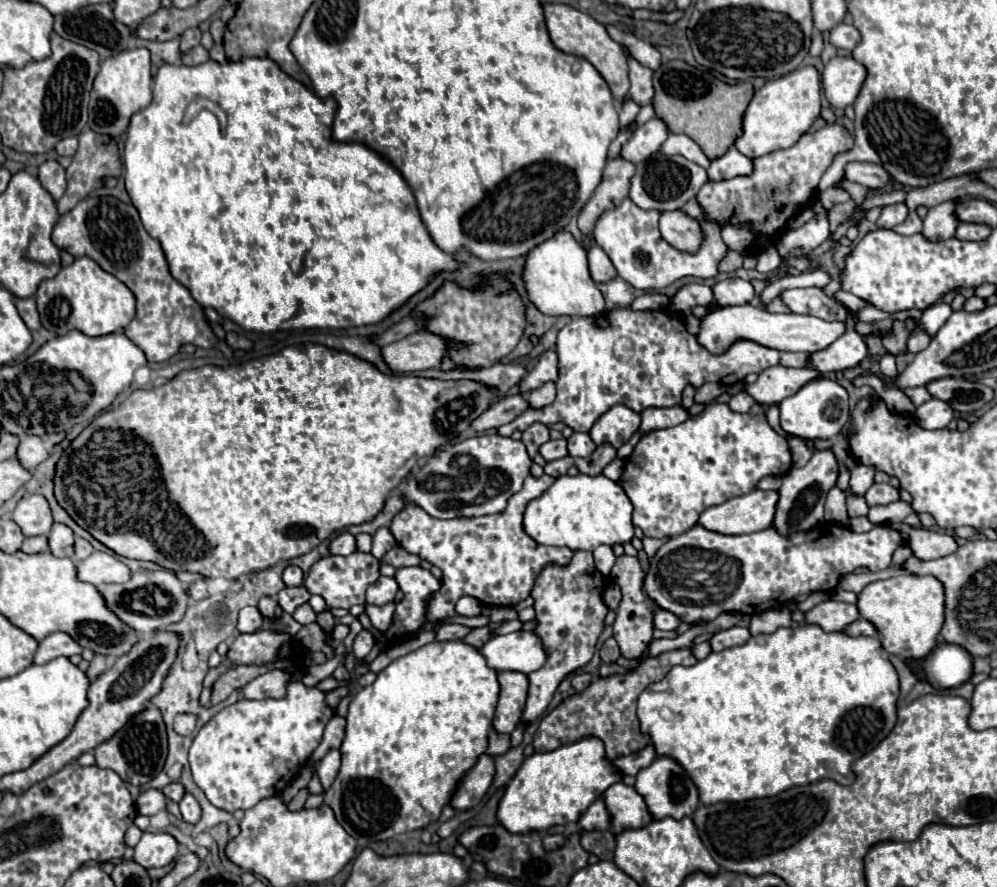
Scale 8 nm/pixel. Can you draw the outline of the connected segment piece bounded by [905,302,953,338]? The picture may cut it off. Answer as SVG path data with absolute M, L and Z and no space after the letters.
M937 302L931 308L925 308L921 314L921 320L915 318L905 318L905 328L909 330L909 334L913 334L917 328L921 328L925 334L929 334L931 338L935 338L935 334L939 332L939 328L947 322L947 318L953 314L953 308L945 302Z

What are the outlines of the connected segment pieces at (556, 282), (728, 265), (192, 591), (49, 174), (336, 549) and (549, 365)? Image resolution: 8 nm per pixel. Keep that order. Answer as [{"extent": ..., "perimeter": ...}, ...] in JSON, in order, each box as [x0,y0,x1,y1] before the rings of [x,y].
[{"extent":[523,230,607,326],"perimeter":[[[559,230],[551,240],[537,244],[525,256],[523,266],[523,282],[527,298],[535,304],[541,314],[547,316],[595,316],[601,326],[607,326],[605,314],[605,300],[599,292],[597,284],[589,276],[587,268],[587,252],[585,248],[573,238],[571,232]]]},{"extent":[719,250,743,272],"perimeter":[[[729,250],[729,252],[727,252],[727,256],[723,258],[723,262],[719,264],[719,272],[733,272],[733,270],[741,268],[741,264],[743,264],[741,254],[739,254],[739,252]]]},{"extent":[187,580,209,600],"perimeter":[[[195,580],[195,582],[191,582],[191,584],[187,586],[187,594],[189,594],[191,598],[195,598],[195,600],[207,598],[207,596],[209,596],[209,594],[207,594],[207,582],[205,582],[205,580]]]},{"extent":[37,160,67,200],"perimeter":[[[55,160],[43,162],[39,166],[37,178],[43,184],[43,188],[51,194],[53,200],[59,200],[63,196],[63,192],[67,188],[67,180],[65,180],[65,170],[59,162],[55,162]]]},{"extent":[329,532,357,556],"perimeter":[[[349,532],[339,534],[339,536],[331,542],[329,550],[331,550],[331,554],[339,554],[339,556],[349,556],[349,554],[353,554],[353,552],[357,550],[355,536],[353,536],[353,534],[349,534]]]},{"extent":[519,350,557,392],"perimeter":[[[547,350],[539,362],[533,366],[531,372],[527,372],[521,382],[519,382],[519,390],[521,392],[531,392],[539,386],[543,386],[549,380],[557,380],[557,354],[553,350]]]}]

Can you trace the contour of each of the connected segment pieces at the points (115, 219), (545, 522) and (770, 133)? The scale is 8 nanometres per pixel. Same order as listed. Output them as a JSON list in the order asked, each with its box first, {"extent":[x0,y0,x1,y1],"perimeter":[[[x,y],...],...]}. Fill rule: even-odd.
[{"extent":[53,196,217,362],"perimeter":[[[87,196],[59,218],[53,242],[59,250],[95,260],[103,270],[127,284],[137,298],[137,314],[125,328],[125,334],[147,354],[149,362],[169,360],[183,344],[201,348],[217,346],[217,336],[209,328],[203,308],[171,276],[159,240],[147,234],[133,204],[125,204],[113,196]]]},{"extent":[523,474,635,550],"perimeter":[[[577,474],[577,476],[559,476],[555,480],[555,484],[541,498],[531,500],[525,510],[523,524],[525,524],[525,532],[539,544],[567,546],[571,550],[595,550],[601,544],[615,546],[615,544],[631,542],[631,538],[635,534],[631,514],[633,514],[633,504],[617,482],[607,480],[605,476]]]},{"extent":[735,66,821,158],"perimeter":[[[815,66],[797,68],[781,78],[773,78],[755,92],[743,118],[743,136],[735,146],[749,158],[759,158],[769,152],[791,148],[803,136],[821,112],[821,82]]]}]

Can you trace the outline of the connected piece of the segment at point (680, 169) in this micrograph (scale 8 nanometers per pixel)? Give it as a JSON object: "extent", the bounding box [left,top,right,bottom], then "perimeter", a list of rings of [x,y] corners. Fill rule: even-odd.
{"extent":[629,152,709,212],"perimeter":[[[657,152],[647,162],[637,164],[637,174],[631,180],[629,198],[639,208],[645,208],[645,210],[661,210],[661,212],[677,210],[685,202],[695,198],[699,188],[705,182],[709,182],[709,176],[707,176],[707,170],[701,168],[699,164],[695,164],[683,156],[667,156],[667,154]]]}

